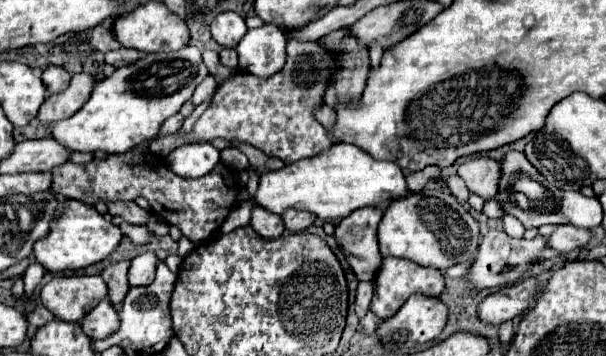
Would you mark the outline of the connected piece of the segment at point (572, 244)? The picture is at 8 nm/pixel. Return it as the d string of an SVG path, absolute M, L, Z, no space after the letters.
M558 226L552 236L548 238L548 248L558 252L570 252L574 248L586 246L590 240L590 230L576 228L576 226Z

